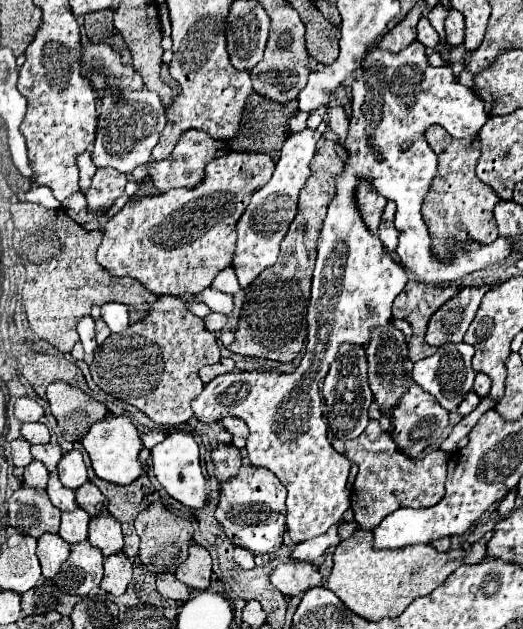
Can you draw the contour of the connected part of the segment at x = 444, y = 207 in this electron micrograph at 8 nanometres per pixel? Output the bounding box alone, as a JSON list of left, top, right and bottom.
[421,127,499,257]

